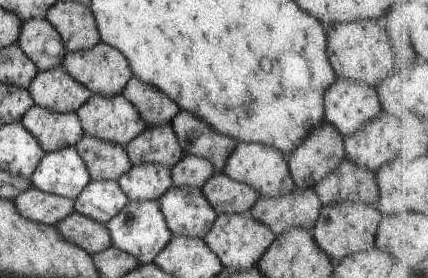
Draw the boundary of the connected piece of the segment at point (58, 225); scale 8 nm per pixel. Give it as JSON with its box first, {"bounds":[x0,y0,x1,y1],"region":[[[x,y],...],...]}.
{"bounds":[53,210,111,255],"region":[[[75,210],[56,221],[53,227],[62,238],[84,249],[89,255],[111,246],[107,228],[101,222],[82,216]]]}

